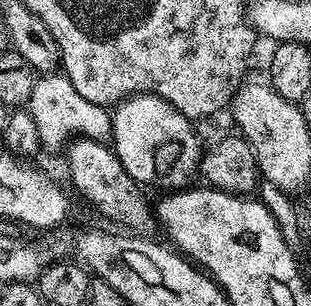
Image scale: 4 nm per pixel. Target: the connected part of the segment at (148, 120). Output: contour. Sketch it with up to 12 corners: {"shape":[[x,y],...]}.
{"shape":[[156,94],[114,107],[134,182],[178,192],[200,173],[192,119]]}

